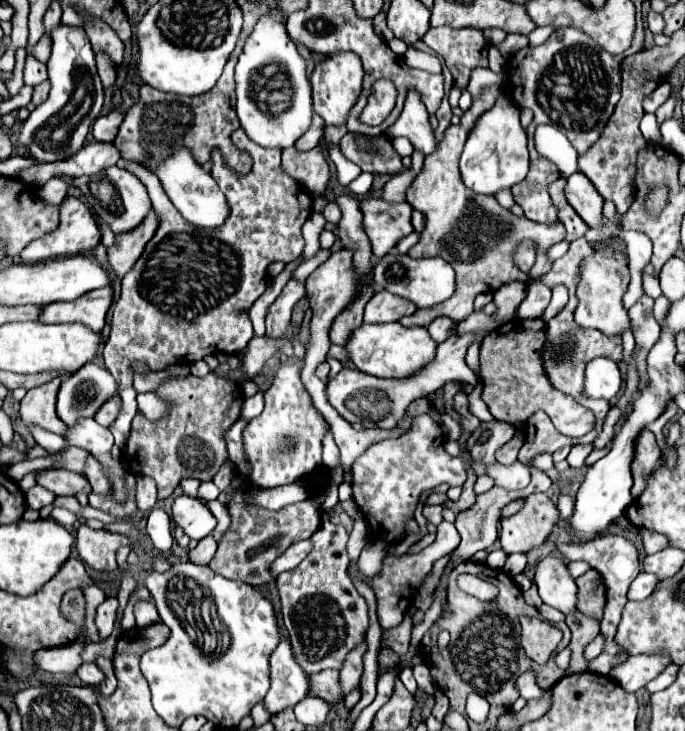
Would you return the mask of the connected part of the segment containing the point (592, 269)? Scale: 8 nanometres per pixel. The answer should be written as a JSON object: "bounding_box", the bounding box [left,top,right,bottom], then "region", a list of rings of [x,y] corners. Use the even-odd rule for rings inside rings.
{"bounding_box":[574,237,632,337],"region":[[[618,237],[598,241],[598,249],[594,251],[594,255],[586,257],[580,265],[580,281],[576,285],[578,307],[574,311],[574,321],[580,327],[594,327],[608,337],[632,331],[628,311],[622,303],[622,297],[628,291],[628,283],[630,283],[630,269],[626,245]],[[608,251],[612,251],[612,255],[608,255]]]}

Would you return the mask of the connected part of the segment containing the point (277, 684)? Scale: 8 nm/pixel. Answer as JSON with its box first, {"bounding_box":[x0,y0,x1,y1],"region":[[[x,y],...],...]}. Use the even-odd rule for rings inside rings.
{"bounding_box":[264,621,308,715],"region":[[[278,621],[280,627],[280,643],[274,649],[270,657],[270,691],[264,697],[264,703],[268,705],[268,711],[272,715],[284,711],[286,707],[296,705],[306,697],[308,681],[304,671],[296,665],[286,629]]]}

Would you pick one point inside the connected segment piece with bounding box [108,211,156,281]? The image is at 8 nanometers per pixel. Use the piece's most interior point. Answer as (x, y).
(122, 255)

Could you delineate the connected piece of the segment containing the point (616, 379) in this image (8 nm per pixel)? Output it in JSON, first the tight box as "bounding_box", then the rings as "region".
{"bounding_box":[584,357,620,399],"region":[[[596,357],[586,365],[584,375],[584,395],[592,399],[612,399],[620,391],[620,371],[614,361]]]}

